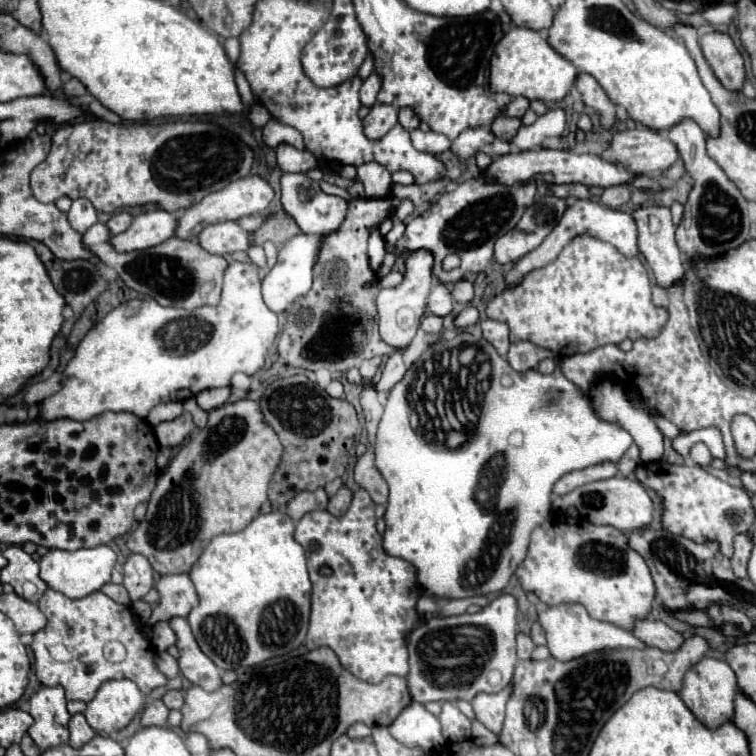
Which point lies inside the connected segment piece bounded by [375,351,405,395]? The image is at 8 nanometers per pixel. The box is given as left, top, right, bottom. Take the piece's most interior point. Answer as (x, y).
(393, 370)

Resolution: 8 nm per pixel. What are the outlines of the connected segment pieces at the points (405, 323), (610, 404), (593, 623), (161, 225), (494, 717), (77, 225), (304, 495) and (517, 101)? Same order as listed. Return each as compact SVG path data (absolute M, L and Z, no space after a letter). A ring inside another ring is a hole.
M417 251L411 253L405 261L407 265L407 273L403 283L399 283L393 289L381 289L377 295L377 309L379 309L379 331L381 331L381 339L397 349L405 349L409 347L409 343L413 341L415 333L421 327L421 319L425 315L425 307L427 307L427 295L431 289L431 265L433 265L433 257L429 251Z
M611 381L597 383L591 389L589 397L591 397L591 403L593 403L593 407L595 407L595 411L597 411L599 417L603 417L605 421L615 421L623 429L627 429L629 433L635 433L635 443L637 443L637 447L641 451L643 463L661 461L661 457L663 457L663 439L665 439L663 431L657 427L657 423L653 421L653 417L647 413L647 409L639 401L635 401L633 397L629 397L619 385L615 385Z
M563 603L563 605L547 607L537 613L537 621L545 629L547 647L551 651L551 655L559 661L571 661L571 659L577 659L577 657L583 657L587 653L601 651L601 649L621 649L621 647L643 649L645 647L645 643L641 643L637 637L633 637L633 633L629 633L627 629L617 627L607 621L593 619L587 613L587 609L577 603Z
M153 209L141 213L133 219L133 225L125 233L113 235L113 249L119 253L129 253L133 249L149 249L161 241L173 237L177 227L177 215L163 209Z
M505 687L503 691L495 693L495 695L487 695L487 693L479 693L471 705L475 709L477 721L481 721L491 733L499 735L503 729L503 719L505 719L505 703L509 699L511 687Z
M75 199L67 213L67 219L75 231L85 233L85 229L97 223L97 211L89 199Z
M323 489L317 491L301 491L299 495L295 495L289 505L287 505L287 515L293 521L299 521L305 513L309 511L317 511L317 509L327 509L327 493Z
M515 97L507 107L505 107L505 115L511 115L511 117L523 117L525 115L525 111L529 109L529 99L525 99L525 97Z

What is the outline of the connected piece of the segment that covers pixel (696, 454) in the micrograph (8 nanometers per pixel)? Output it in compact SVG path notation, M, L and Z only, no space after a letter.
M695 443L695 445L691 447L689 457L691 457L695 463L699 463L699 465L703 465L703 463L711 463L711 459L713 459L713 455L709 453L709 449L707 449L705 443Z

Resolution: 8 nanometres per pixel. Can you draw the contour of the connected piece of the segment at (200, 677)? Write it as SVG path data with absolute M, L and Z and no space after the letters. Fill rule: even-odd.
M171 617L169 625L177 635L181 673L193 685L199 685L205 691L215 691L217 687L221 687L221 669L217 669L215 663L201 653L187 619Z

